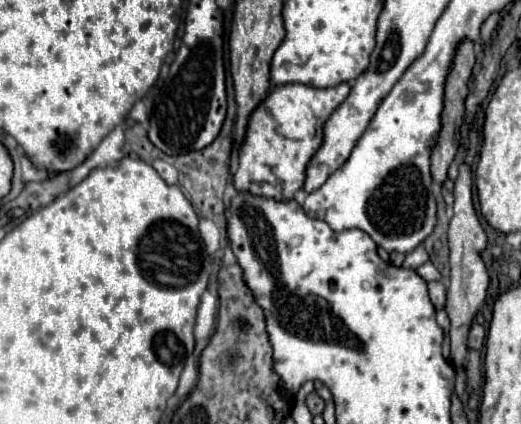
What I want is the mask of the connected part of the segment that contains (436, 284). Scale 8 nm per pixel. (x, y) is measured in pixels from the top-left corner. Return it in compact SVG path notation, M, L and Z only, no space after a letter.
M431 281L429 283L429 297L431 297L435 309L445 307L445 295L447 295L447 287L441 281Z

